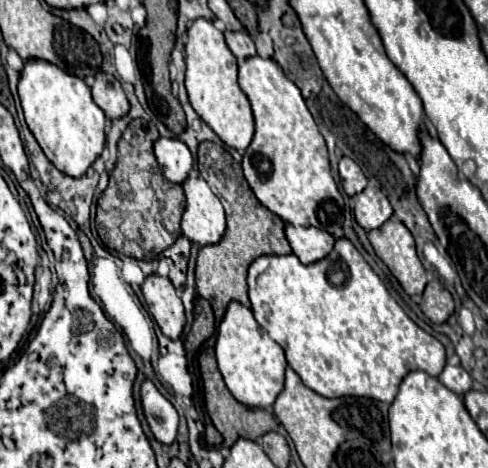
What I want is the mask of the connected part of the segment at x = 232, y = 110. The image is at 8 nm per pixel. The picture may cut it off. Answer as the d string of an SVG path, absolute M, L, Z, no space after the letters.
M198 18L188 28L186 42L186 90L196 114L220 136L228 146L244 154L254 136L254 118L250 102L238 86L238 64L230 52L224 32L220 32L210 20Z

